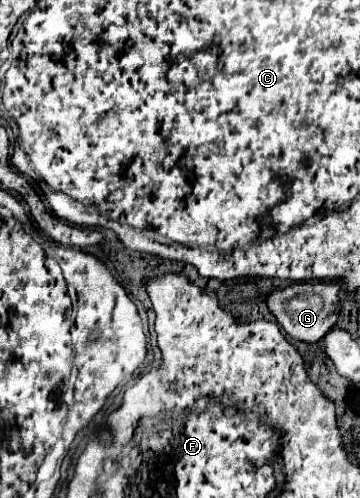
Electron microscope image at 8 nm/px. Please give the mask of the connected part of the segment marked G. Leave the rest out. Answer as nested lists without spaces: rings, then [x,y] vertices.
[[[295,283],[291,287],[273,291],[267,305],[287,335],[305,343],[317,343],[329,329],[335,327],[339,319],[339,283]]]

